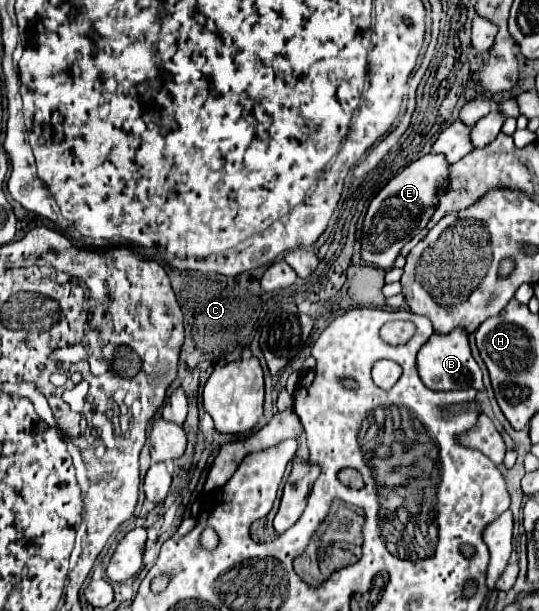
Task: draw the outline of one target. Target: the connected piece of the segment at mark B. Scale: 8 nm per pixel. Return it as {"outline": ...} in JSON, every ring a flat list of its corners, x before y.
{"outline":[[460,327,452,329,446,335,432,333,432,337,417,354,417,368,424,385,434,391,450,391,450,389,466,389,466,387,474,387,476,391,482,389,482,371,470,353,468,331]]}

